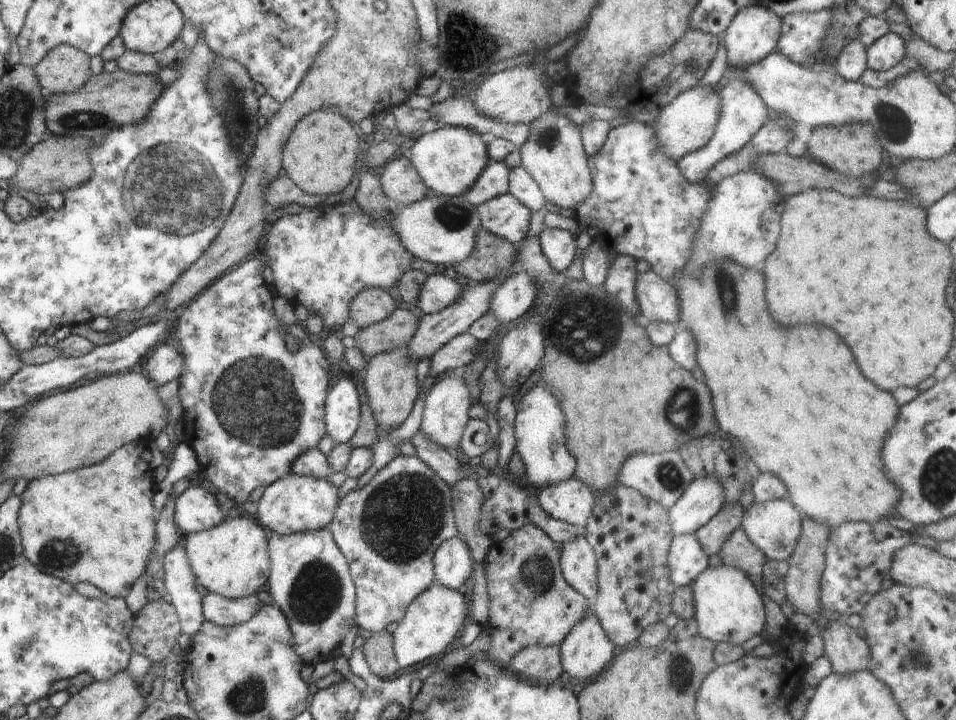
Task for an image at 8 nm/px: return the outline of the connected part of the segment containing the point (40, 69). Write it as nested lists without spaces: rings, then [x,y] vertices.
[[[59,44],[33,68],[44,97],[73,93],[91,78],[90,57],[67,44]]]

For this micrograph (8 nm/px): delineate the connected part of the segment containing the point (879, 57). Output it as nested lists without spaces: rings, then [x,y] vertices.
[[[888,31],[867,50],[867,68],[875,71],[887,71],[899,65],[907,56],[904,39],[892,31]]]

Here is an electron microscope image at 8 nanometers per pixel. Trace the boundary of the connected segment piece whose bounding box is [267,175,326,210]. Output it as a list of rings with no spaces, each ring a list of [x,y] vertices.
[[[288,175],[276,177],[267,188],[267,202],[271,210],[286,205],[299,204],[303,207],[323,206],[326,196],[305,193]]]

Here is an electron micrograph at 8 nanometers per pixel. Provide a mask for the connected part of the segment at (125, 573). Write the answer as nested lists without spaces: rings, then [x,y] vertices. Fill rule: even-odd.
[[[154,436],[136,439],[102,463],[29,481],[20,496],[23,504],[18,516],[25,558],[37,569],[71,585],[88,582],[110,597],[125,598],[139,576],[146,574],[155,547],[153,469],[140,457],[152,440]]]

